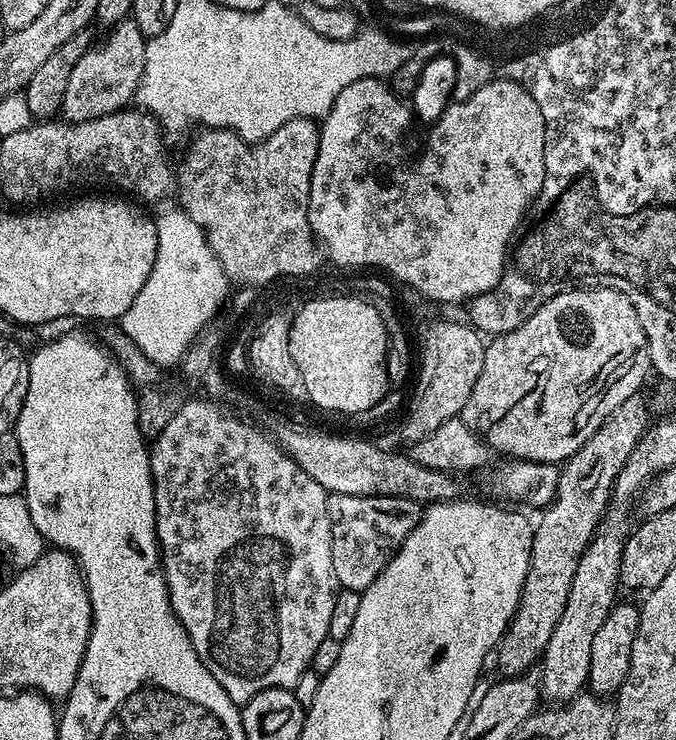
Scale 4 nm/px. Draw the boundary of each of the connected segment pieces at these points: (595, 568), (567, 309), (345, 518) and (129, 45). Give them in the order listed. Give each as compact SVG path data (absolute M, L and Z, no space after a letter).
M613 514L605 515L596 535L588 543L582 558L576 561L574 582L570 582L570 598L566 598L566 610L550 634L550 642L542 657L540 691L548 702L567 702L585 691L590 674L590 646L594 646L594 634L602 622L606 622L608 611L617 603L616 588L621 587L620 563L625 539L630 531Z
M570 288L540 304L538 310L534 310L534 314L530 314L530 318L526 318L526 322L518 326L518 330L510 330L506 334L487 341L482 362L482 374L478 374L478 382L474 382L474 390L470 390L468 404L460 412L459 419L464 420L466 426L470 426L470 430L474 430L482 437L493 453L502 452L502 456L506 458L532 460L536 464L560 466L608 421L608 412L604 410L600 412L600 404L605 404L605 409L608 410L622 406L626 398L637 395L641 391L640 387L643 386L647 376L650 376L648 343L646 334L642 330L642 322L638 322L638 314L630 298L626 298L626 294L613 288Z
M329 495L330 554L334 557L334 574L340 588L365 592L402 546L410 530L414 530L421 511L417 501L401 496Z
M130 18L119 20L107 29L104 41L93 43L82 58L78 58L70 82L66 86L66 98L62 98L60 111L70 124L102 118L111 112L127 109L133 103L136 88L146 66L146 38L142 30Z

